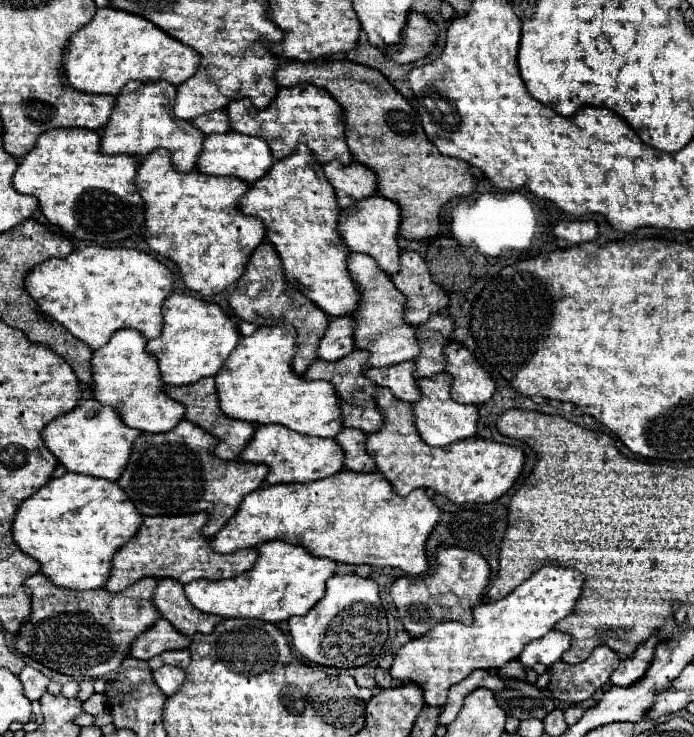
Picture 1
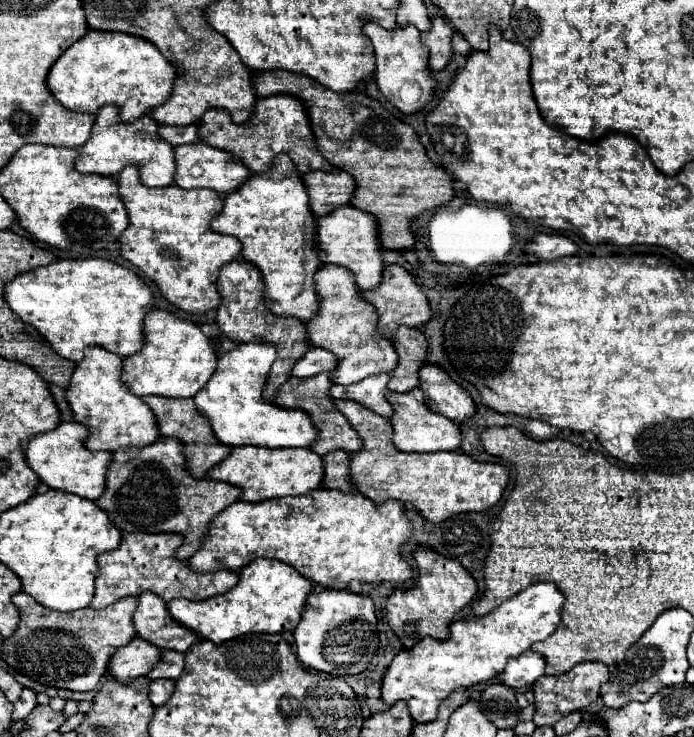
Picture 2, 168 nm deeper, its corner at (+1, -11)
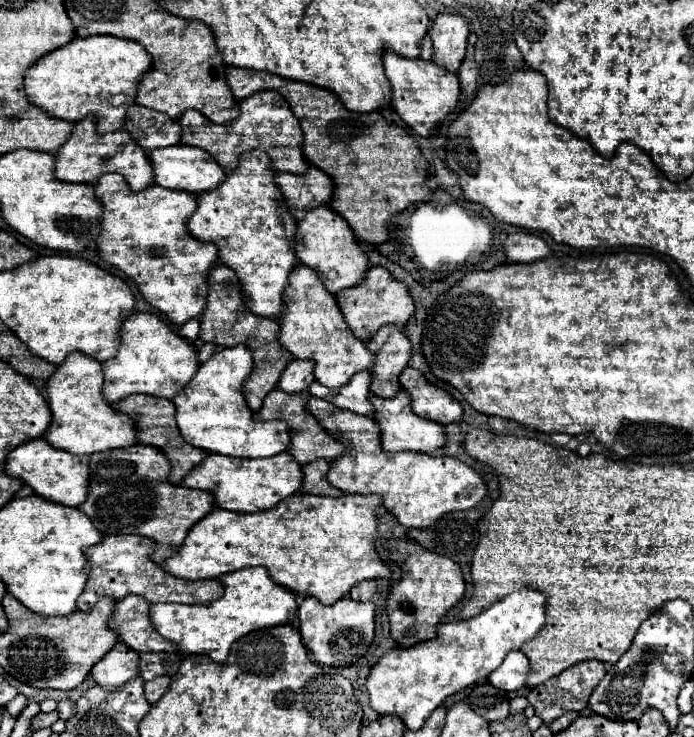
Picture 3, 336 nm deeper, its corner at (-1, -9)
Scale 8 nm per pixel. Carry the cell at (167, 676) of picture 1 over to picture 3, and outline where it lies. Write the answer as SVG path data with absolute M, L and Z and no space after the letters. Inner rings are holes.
M159 676L151 682L145 682L145 698L149 700L149 704L155 704L165 694L165 690L169 688L169 682L171 682L169 676Z

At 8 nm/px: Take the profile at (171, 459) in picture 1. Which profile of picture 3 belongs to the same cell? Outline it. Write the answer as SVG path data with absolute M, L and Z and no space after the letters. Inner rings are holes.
M127 446L91 456L89 496L79 506L103 534L139 534L157 540L153 562L165 562L181 546L189 530L215 508L215 496L205 490L169 482L169 458L153 446Z

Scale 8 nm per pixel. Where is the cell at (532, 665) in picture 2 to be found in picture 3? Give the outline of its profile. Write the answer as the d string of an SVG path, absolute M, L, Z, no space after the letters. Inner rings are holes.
M509 652L503 664L489 674L489 684L505 692L517 692L525 688L525 676L529 674L529 658L523 652Z

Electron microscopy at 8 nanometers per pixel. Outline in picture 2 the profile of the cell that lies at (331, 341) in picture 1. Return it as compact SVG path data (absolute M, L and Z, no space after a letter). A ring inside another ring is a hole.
M309 348L305 352L305 356L293 366L291 376L297 378L309 378L321 372L331 372L331 368L335 366L335 358L331 356L331 352L323 350L323 348Z

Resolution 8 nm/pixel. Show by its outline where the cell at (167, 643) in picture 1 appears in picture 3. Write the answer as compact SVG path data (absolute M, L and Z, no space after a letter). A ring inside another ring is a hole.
M117 642L93 666L91 680L95 680L99 686L103 686L107 690L117 690L125 682L139 676L139 670L137 670L139 658L141 658L141 654L133 654L133 650L129 650L129 646L121 646L121 642Z

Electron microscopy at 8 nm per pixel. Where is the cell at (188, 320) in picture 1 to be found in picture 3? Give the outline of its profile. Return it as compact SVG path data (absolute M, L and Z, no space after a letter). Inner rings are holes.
M135 312L121 326L121 350L115 358L103 362L103 394L109 402L123 400L131 394L151 394L173 400L197 374L201 362L193 342L185 340L171 324L157 314Z

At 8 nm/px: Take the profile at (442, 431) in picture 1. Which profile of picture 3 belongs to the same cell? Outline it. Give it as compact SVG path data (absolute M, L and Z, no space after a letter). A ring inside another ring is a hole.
M401 390L397 396L393 398L377 398L373 394L373 398L369 398L371 404L375 406L375 418L381 426L381 442L383 442L383 450L385 452L401 452L401 450L413 450L413 452L437 452L439 448L445 446L445 426L439 422L433 422L429 418L419 418L417 414L413 414L411 410L411 398L409 394L405 394L405 390Z

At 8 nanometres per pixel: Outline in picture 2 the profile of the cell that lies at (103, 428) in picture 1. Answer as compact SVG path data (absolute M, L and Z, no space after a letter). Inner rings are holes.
M63 422L55 430L33 436L25 450L25 462L37 474L37 478L51 490L77 494L87 500L97 500L103 494L103 472L107 472L109 452L91 452L85 448L87 428L77 422Z

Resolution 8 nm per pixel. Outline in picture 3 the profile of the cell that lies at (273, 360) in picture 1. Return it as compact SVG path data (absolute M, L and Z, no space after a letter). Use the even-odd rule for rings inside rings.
M219 346L215 354L201 364L193 382L185 386L183 394L179 392L177 398L173 398L177 406L177 426L185 442L211 454L239 458L263 458L285 452L285 446L289 446L289 426L285 426L285 422L255 420L253 410L249 410L245 396L241 394L241 386L251 372L253 356L247 346Z

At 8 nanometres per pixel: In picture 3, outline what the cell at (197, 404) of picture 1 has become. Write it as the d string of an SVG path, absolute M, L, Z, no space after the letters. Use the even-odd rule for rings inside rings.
M135 394L135 396L129 396L129 398L121 400L121 402L115 402L113 408L117 408L117 410L121 410L121 412L125 412L125 414L129 414L129 416L135 418L137 428L139 428L139 432L137 432L137 442L139 442L139 444L157 446L157 448L161 448L161 450L169 456L169 460L171 460L171 464L173 464L171 474L169 474L169 482L181 484L183 478L185 478L199 462L203 462L205 456L209 456L205 450L195 448L195 446L191 446L191 444L187 444L187 442L183 440L183 436L181 436L181 432L179 432L179 428L177 428L177 420L175 420L175 412L177 412L177 410L175 410L175 404L173 404L171 400L153 398L153 396L147 396L147 394Z

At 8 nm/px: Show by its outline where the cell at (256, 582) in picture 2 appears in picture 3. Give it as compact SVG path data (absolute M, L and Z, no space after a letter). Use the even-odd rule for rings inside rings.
M253 566L225 574L219 578L225 592L209 604L153 604L151 622L155 630L177 644L181 654L207 654L215 662L225 662L229 648L241 636L289 622L289 614L297 612L297 596L269 578L263 566Z

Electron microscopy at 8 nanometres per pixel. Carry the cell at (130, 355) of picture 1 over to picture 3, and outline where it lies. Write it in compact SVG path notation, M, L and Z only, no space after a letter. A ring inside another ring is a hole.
M73 352L63 364L59 364L53 378L49 378L47 382L53 420L45 438L51 446L57 446L59 450L67 450L71 454L95 454L135 444L129 418L123 418L123 414L117 414L117 410L113 410L113 406L101 394L101 388L103 368L95 358Z

